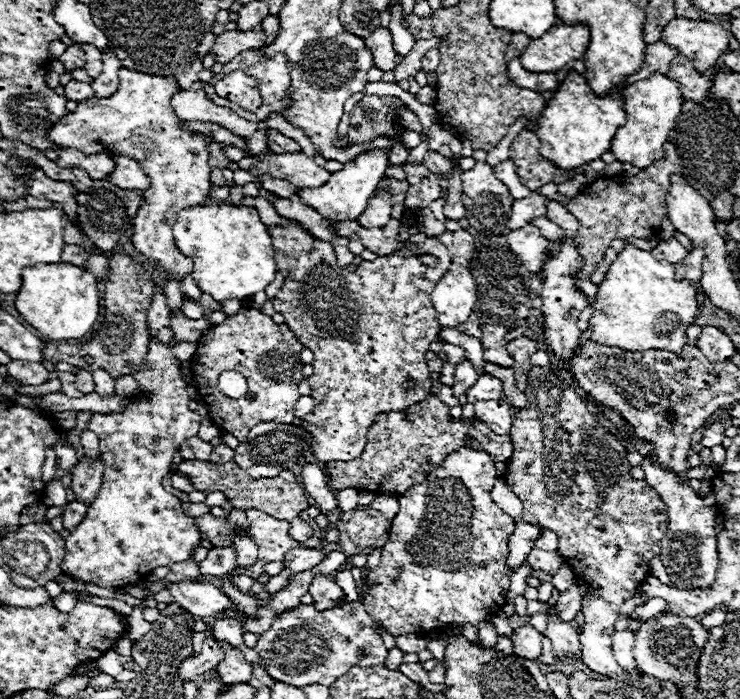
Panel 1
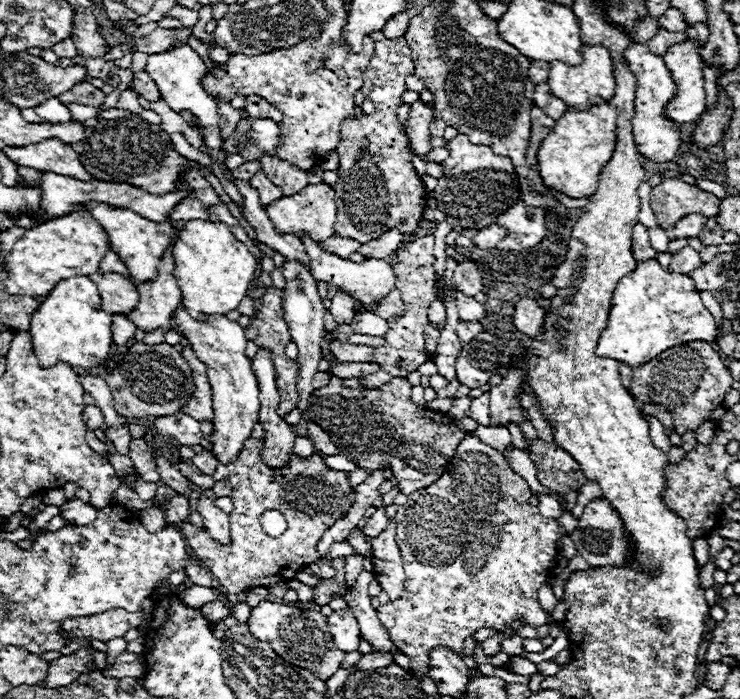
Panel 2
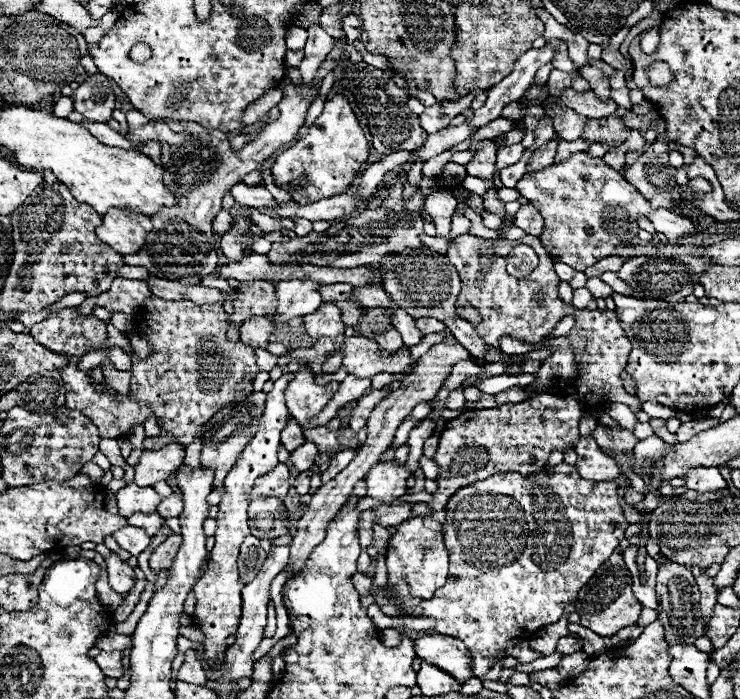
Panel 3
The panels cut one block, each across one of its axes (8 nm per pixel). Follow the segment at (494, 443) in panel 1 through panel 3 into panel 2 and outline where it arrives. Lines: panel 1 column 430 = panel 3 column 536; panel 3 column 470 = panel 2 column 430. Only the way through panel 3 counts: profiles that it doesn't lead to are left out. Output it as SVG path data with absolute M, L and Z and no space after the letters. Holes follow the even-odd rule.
M338 376L318 388L308 402L310 420L320 424L332 436L332 442L356 462L358 468L374 472L378 468L390 468L398 480L402 494L412 494L420 488L436 482L446 462L454 456L458 444L468 432L462 432L446 414L416 408L410 398L410 384L406 378L390 380L378 390L348 388Z

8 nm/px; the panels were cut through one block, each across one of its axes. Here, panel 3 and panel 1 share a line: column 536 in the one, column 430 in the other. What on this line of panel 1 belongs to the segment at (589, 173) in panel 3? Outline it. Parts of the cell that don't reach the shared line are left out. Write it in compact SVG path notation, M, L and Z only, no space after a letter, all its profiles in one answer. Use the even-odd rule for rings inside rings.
M404 164L404 172L406 172L406 182L410 184L408 196L404 200L406 210L422 210L428 208L434 200L440 198L440 184L438 184L438 176L434 172L428 172L428 168L424 168L424 164Z

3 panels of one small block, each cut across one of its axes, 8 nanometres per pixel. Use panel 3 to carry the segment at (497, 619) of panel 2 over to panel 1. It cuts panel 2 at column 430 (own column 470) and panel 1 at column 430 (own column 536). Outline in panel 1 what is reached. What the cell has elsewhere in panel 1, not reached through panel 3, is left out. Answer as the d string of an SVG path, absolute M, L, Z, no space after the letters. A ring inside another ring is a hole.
M462 446L448 454L422 484L416 484L408 488L404 496L398 496L400 510L392 520L380 564L366 576L368 592L362 600L372 620L380 622L386 632L392 636L418 630L434 632L446 628L448 622L476 626L496 608L506 604L510 572L506 570L504 560L508 556L508 538L516 528L516 522L490 498L496 478L494 462L486 452L472 452Z

